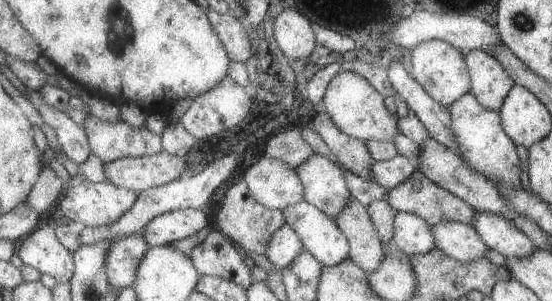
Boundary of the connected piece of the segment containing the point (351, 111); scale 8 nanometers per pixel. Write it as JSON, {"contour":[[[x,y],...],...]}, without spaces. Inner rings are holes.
{"contour":[[[341,73],[334,77],[325,93],[323,103],[339,129],[361,141],[367,142],[371,139],[389,141],[400,133],[399,117],[395,117],[387,109],[385,97],[368,79],[358,73]]]}

